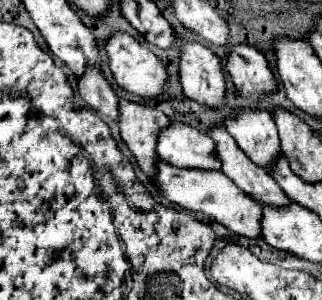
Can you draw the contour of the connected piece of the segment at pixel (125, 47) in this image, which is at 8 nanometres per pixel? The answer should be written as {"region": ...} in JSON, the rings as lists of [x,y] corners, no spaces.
{"region":[[[114,32],[106,44],[104,44],[106,56],[108,56],[108,64],[110,64],[110,72],[114,76],[114,80],[128,92],[140,96],[140,98],[158,98],[162,94],[162,86],[168,78],[164,64],[148,50],[144,48],[138,40],[134,40],[130,34],[126,32]]]}

